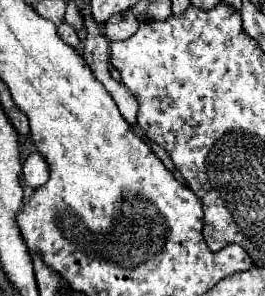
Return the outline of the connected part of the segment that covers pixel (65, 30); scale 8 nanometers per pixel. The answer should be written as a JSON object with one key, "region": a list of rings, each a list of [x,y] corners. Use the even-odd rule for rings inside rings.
{"region":[[[63,22],[63,24],[57,28],[57,32],[59,32],[59,38],[61,38],[65,44],[69,44],[69,46],[79,46],[77,32],[75,32],[75,28],[71,28],[67,22]]]}

